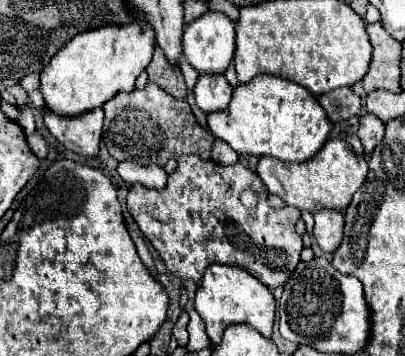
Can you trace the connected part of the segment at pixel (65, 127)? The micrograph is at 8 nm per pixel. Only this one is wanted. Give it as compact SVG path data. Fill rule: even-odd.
M97 107L81 117L59 117L51 111L45 111L45 125L51 135L65 145L65 149L85 155L97 157L99 155L99 141L101 141L101 127L103 127L103 109Z

